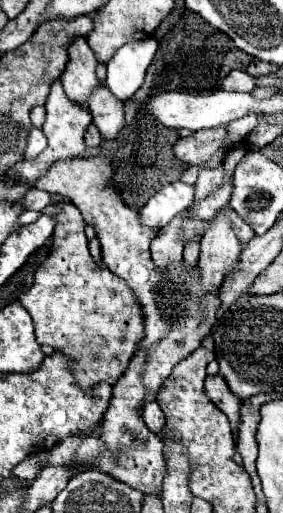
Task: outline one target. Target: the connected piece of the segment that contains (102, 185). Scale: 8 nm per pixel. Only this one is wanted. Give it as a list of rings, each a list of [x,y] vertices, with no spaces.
[[[104,157],[70,159],[66,161],[66,171],[48,171],[36,187],[62,195],[80,209],[84,221],[96,229],[104,265],[128,283],[144,313],[144,337],[126,373],[114,385],[112,403],[102,421],[102,451],[92,463],[84,463],[82,469],[104,471],[144,495],[160,497],[160,485],[164,481],[164,443],[144,425],[142,409],[156,397],[156,389],[162,387],[162,381],[172,373],[172,367],[192,355],[202,345],[202,339],[210,335],[220,309],[220,291],[206,291],[202,287],[198,265],[190,269],[180,261],[178,265],[160,271],[156,269],[150,255],[150,243],[158,229],[142,225],[138,213],[122,203],[118,193],[110,187],[110,175],[112,167]]]

